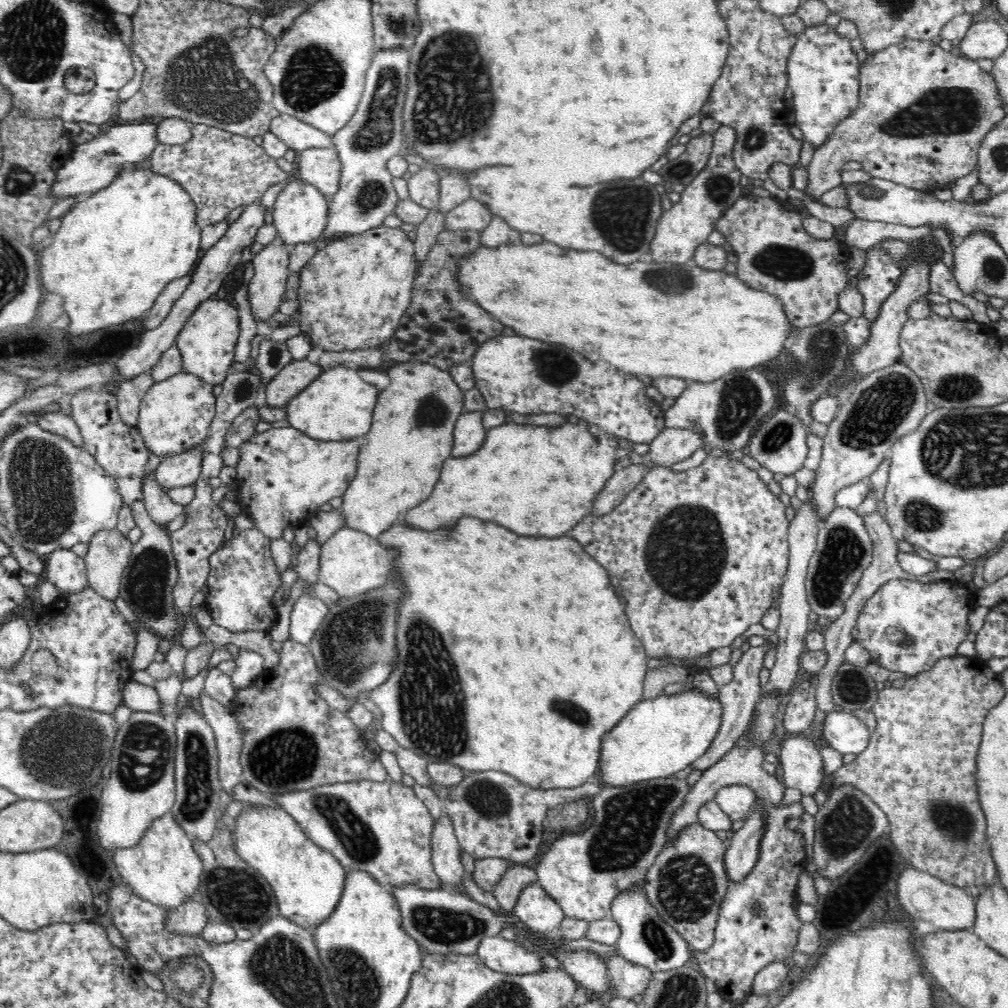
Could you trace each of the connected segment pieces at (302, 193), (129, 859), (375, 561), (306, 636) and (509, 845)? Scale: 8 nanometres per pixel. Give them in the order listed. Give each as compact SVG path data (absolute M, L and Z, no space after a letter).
M296 175L290 177L288 182L287 187L275 198L272 213L277 234L293 248L296 244L306 244L320 236L325 226L325 217L328 216L328 201L318 188Z
M170 814L156 822L150 822L149 830L141 837L138 845L129 846L128 849L114 849L113 853L118 873L144 900L150 900L152 904L162 904L171 912L184 900L188 900L188 896L199 898L198 890L203 874L202 861L195 852L191 839L174 822Z
M342 526L338 532L334 532L326 544L320 544L320 568L317 569L316 578L320 584L333 588L340 597L351 598L364 594L372 589L377 589L388 582L388 574L392 572L392 561L388 558L388 551L377 539L360 532L354 528Z
M316 594L301 595L292 606L289 636L292 641L309 646L312 634L320 628L329 606Z
M463 769L460 784L449 790L442 800L444 812L450 818L462 852L475 859L501 858L523 864L536 860L542 848L542 834L549 811L567 801L596 796L606 786L593 777L576 788L535 789L509 774L494 771L472 772Z

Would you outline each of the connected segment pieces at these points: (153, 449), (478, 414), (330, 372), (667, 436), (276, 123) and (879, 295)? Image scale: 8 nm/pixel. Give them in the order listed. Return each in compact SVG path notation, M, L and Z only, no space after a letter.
M180 372L152 385L140 404L136 426L149 454L164 459L203 444L209 437L210 425L216 414L216 397L211 384L192 373Z
M482 411L463 412L453 430L452 457L470 456L482 444L486 427L482 425Z
M339 365L324 370L308 385L289 401L288 422L291 427L316 440L354 440L368 434L380 390L360 379L358 368Z
M668 428L655 436L649 444L648 458L654 468L668 467L689 458L695 450L703 447L699 432L687 428Z
M279 113L272 118L268 131L292 150L300 152L304 148L333 148L328 134L301 122L295 116Z
M870 246L868 262L862 270L862 276L856 286L864 296L864 317L871 321L880 312L880 306L892 292L902 275L902 268L894 264L884 252Z

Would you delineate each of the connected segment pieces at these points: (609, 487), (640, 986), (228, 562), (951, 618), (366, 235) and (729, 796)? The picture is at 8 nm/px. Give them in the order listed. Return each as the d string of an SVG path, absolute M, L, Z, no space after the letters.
M631 464L627 468L617 468L614 475L608 479L606 486L596 495L593 509L590 512L597 516L604 516L605 513L612 512L625 493L636 488L636 484L640 484L646 471L642 464Z
M619 952L606 956L605 963L612 980L613 994L611 996L614 998L632 1000L634 996L643 994L648 988L653 975L650 968L628 962Z
M253 526L246 528L246 532L240 532L238 536L234 536L230 540L230 544L222 546L222 550L209 554L208 580L206 580L206 588L202 586L200 591L206 592L206 604L210 608L210 616L214 625L224 627L233 633L246 631L265 631L268 633L276 624L278 612L272 598L279 594L282 581L270 554L270 541L263 532L260 532L260 529Z
M907 579L888 580L882 584L865 602L864 609L860 610L856 620L858 630L857 640L871 656L871 661L884 666L892 672L900 672L907 676L914 676L932 668L936 660L946 656L956 656L958 645L966 640L970 626L968 614L976 605L977 597L972 586L957 582L920 583Z
M383 224L368 228L366 232L330 243L314 255L299 272L300 296L299 320L301 330L309 343L320 346L324 351L358 351L361 348L377 348L394 337L400 318L410 306L413 282L417 275L414 243L398 227Z
M730 784L714 794L720 809L730 818L731 823L746 821L750 811L757 804L756 793L746 785Z

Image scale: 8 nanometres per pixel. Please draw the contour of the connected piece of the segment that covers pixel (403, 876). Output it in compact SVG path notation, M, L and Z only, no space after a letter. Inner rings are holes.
M388 778L382 781L346 780L336 784L322 784L310 790L274 794L272 798L296 820L313 844L336 857L345 870L364 871L387 888L396 888L402 884L414 884L425 890L442 888L443 882L436 875L432 862L430 833L433 832L434 819L424 802L403 783L394 783Z

